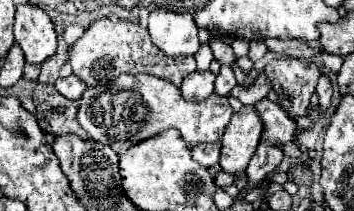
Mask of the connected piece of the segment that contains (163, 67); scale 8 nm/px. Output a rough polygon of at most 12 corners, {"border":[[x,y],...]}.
{"border":[[94,21],[70,47],[88,87],[148,73],[180,87],[196,71],[162,55],[148,29]]}

